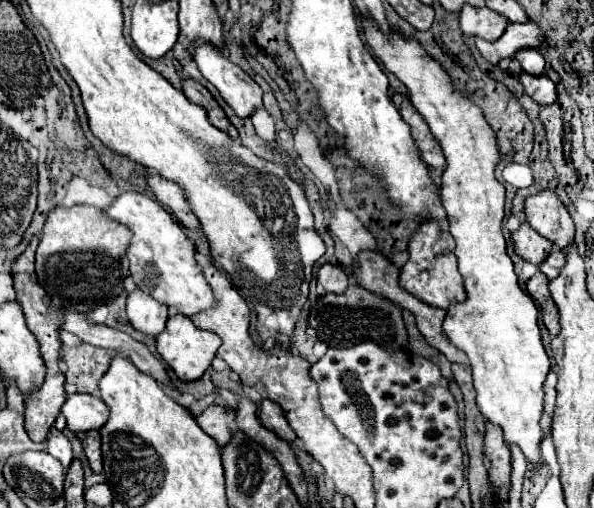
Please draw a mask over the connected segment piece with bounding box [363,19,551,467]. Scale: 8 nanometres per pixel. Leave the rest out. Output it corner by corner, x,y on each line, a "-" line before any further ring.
369,19
363,21
363,29
369,47
385,69
395,73
409,89
413,107
423,115
445,153
447,169
443,171
439,197
449,217
449,229
455,239
453,253
459,263
459,273
465,279
467,299
447,311
443,331
471,361
477,407
483,417
499,425
505,433
505,441
517,445
533,467
543,467
539,451
543,429
539,421
545,397
543,383
551,363
541,343
537,307
517,283
501,231
505,189
493,177
493,169
499,163
495,133
485,123
481,111
467,97
453,91
443,67
433,61
417,41
403,39
393,31
385,37

